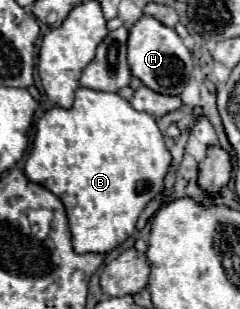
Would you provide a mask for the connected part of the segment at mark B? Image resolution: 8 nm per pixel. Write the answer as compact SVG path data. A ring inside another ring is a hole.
M79 87L71 109L53 107L37 121L25 175L63 201L77 253L109 253L135 231L141 211L161 193L169 165L171 153L153 115L135 111L117 93Z

